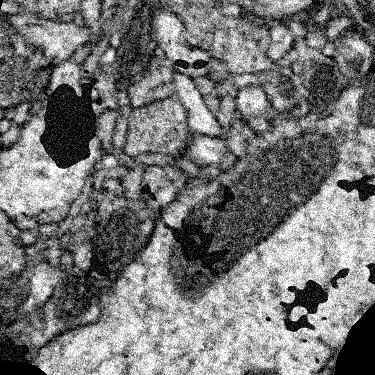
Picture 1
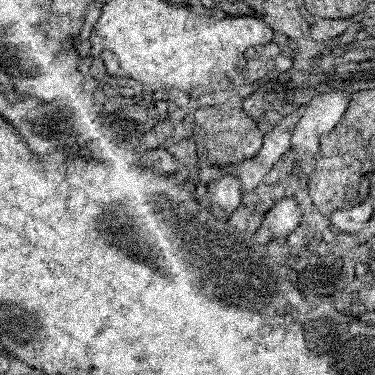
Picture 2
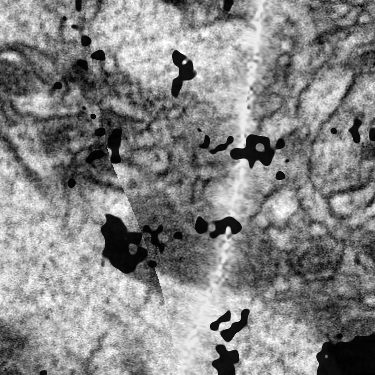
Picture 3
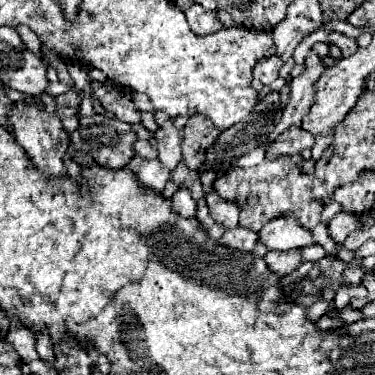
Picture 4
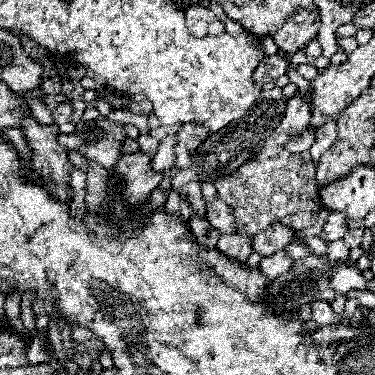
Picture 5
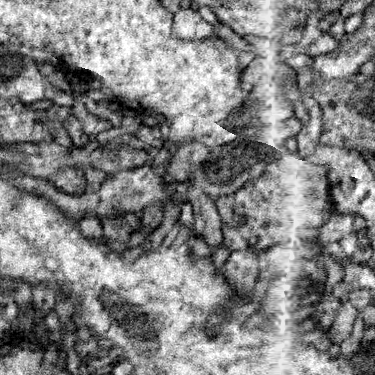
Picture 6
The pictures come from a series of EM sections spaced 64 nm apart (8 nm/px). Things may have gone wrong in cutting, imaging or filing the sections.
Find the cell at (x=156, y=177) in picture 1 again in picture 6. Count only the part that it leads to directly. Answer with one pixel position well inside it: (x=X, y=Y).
(x=208, y=222)

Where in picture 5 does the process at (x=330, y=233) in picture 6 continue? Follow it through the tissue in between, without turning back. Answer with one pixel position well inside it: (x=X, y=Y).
(x=336, y=227)

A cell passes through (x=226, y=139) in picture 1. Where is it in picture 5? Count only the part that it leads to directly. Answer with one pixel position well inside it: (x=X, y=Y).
(x=238, y=245)

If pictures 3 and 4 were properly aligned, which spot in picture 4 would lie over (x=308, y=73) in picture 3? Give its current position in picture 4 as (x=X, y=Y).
(x=310, y=95)

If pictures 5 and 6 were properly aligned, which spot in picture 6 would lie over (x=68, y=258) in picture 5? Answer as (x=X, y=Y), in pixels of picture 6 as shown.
(x=81, y=270)

